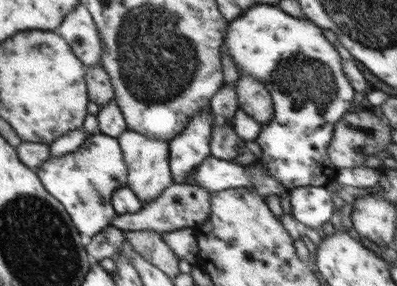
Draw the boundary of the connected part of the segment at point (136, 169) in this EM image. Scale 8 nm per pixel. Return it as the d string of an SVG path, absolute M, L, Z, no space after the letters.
M125 129L117 138L128 168L128 187L140 198L142 204L154 201L174 180L170 171L170 150L167 140L147 138L134 130Z

